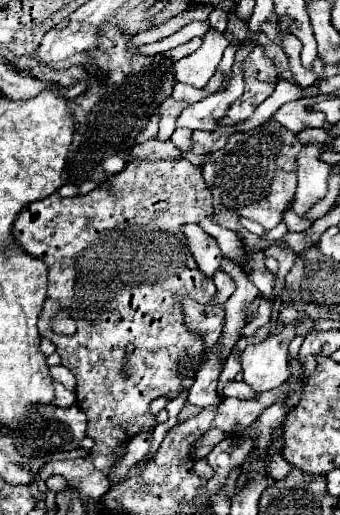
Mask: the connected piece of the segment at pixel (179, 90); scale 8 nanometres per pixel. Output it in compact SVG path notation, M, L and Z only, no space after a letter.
M177 82L173 88L171 97L175 100L185 100L189 104L193 104L203 100L201 97L199 97L199 91L203 90L198 90L190 85L185 85L181 82Z

